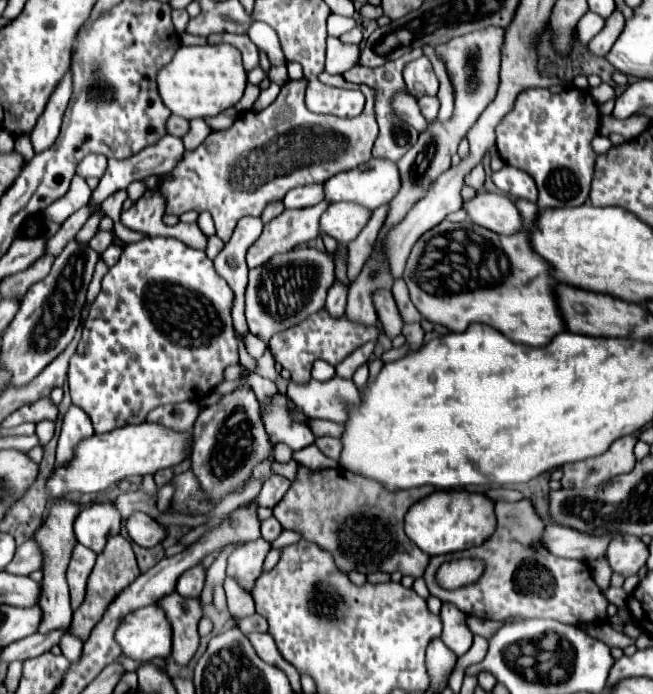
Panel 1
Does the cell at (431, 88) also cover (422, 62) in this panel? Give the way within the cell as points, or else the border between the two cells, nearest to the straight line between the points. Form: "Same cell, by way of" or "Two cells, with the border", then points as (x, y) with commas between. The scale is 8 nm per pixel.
Same cell, by way of (422, 77)

